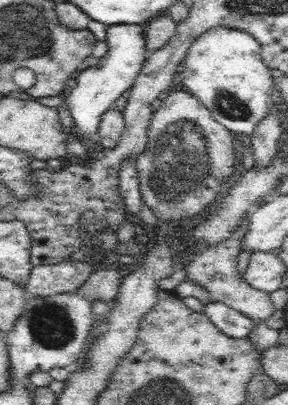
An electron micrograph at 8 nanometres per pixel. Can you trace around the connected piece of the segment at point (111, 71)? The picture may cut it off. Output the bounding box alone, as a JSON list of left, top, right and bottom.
[65,24,148,140]

